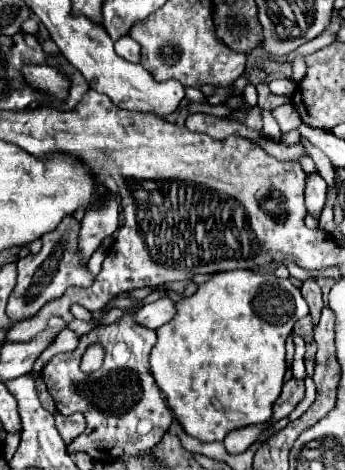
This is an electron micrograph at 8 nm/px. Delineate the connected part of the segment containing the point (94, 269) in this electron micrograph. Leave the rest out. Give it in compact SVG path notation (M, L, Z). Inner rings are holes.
M100 246L97 248L95 253L90 257L88 261L88 268L93 276L95 278L97 274L101 270L102 262L105 259L107 254L107 251L104 247Z

